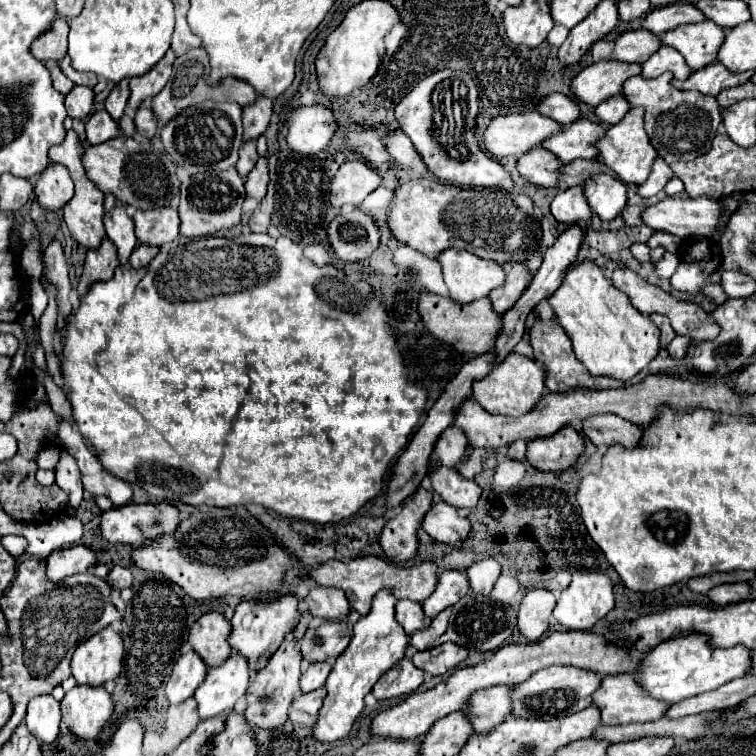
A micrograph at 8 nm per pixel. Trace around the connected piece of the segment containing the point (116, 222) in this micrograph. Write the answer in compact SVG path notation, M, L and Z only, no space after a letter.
M116 203L116 207L104 215L104 225L106 225L106 235L108 239L116 245L118 259L122 265L128 265L128 259L132 251L136 249L136 235L134 235L134 225L132 219L126 213L126 205Z

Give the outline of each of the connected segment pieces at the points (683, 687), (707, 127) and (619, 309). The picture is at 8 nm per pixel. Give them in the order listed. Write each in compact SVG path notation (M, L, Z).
M694 633L688 637L676 637L672 641L662 641L656 645L652 653L648 653L642 659L642 665L638 669L640 683L652 697L660 697L668 703L678 703L688 697L696 697L706 691L714 691L720 685L744 677L752 671L752 651L744 645L736 645L730 649L724 647L712 647L708 643L708 637L702 633Z
M664 73L656 79L644 79L640 75L630 77L624 83L622 93L628 97L630 105L640 105L646 109L646 133L658 151L658 155L666 161L692 161L708 151L712 137L716 137L722 113L716 97L708 97L696 91L680 91L672 87L672 73Z
M590 261L572 265L564 283L548 299L548 303L572 339L576 357L594 377L628 381L646 369L662 347L660 329L650 321L650 317L636 311L628 297L624 297L624 293L620 293Z

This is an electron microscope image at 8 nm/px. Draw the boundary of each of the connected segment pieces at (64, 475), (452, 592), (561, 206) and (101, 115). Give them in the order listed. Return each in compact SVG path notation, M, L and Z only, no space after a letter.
M62 451L60 463L56 467L56 485L68 495L68 501L74 509L80 507L82 503L82 481L80 481L80 473L78 473L78 465L74 461L72 455L68 455L66 451Z
M442 571L432 595L422 603L426 617L434 619L446 607L452 607L468 593L468 579L464 571Z
M578 185L558 193L552 201L552 215L556 217L556 221L568 223L568 225L586 223L590 217L590 207L584 197L584 189Z
M98 111L86 121L86 143L88 145L100 145L118 135L120 135L118 123L106 111Z

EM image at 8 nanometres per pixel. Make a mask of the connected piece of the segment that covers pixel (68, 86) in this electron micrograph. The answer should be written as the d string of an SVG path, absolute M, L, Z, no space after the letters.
M48 61L48 63L46 63L46 67L48 67L48 71L52 73L52 81L54 81L56 89L58 89L62 95L70 93L70 91L72 91L72 87L74 87L74 83L72 83L64 73L62 73L62 69L58 67L58 63L56 63L56 61Z

